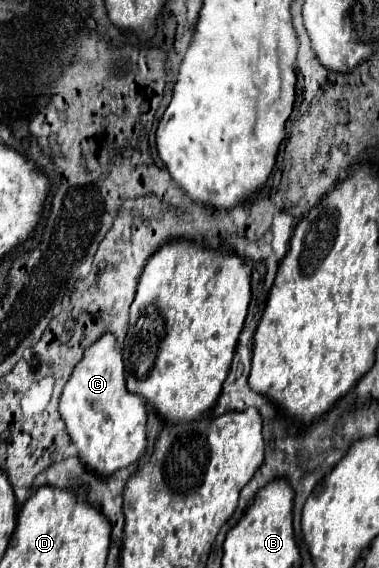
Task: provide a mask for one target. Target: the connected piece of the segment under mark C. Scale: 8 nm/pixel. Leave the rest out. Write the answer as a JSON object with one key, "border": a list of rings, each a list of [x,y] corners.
{"border":[[[111,333],[101,335],[101,339],[85,349],[83,359],[65,383],[59,413],[77,447],[79,459],[99,475],[113,475],[143,455],[147,407],[141,397],[129,395],[125,387],[123,355]]]}

